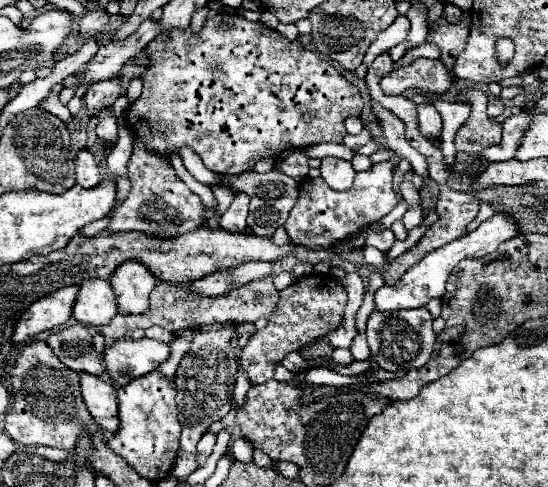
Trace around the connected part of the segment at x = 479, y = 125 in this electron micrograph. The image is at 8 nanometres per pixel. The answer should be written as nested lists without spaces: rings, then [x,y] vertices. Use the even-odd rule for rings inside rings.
[[[466,88],[460,94],[458,102],[470,104],[472,112],[470,112],[470,120],[456,134],[456,140],[454,140],[456,150],[468,152],[468,154],[480,154],[488,146],[498,144],[500,136],[502,136],[502,126],[492,122],[486,116],[486,104],[488,104],[486,94],[480,92],[480,90]]]

